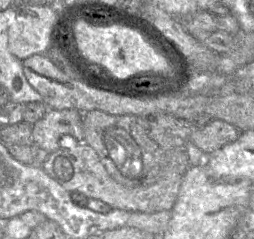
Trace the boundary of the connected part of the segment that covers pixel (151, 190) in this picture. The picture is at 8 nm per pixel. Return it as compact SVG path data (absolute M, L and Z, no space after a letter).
M84 142L65 144L57 151L49 154L42 164L42 169L64 189L80 192L88 199L99 199L110 205L112 209L131 212L155 213L172 210L178 196L182 176L177 168L167 168L161 171L161 178L150 185L126 187L115 181L100 161L96 151Z

